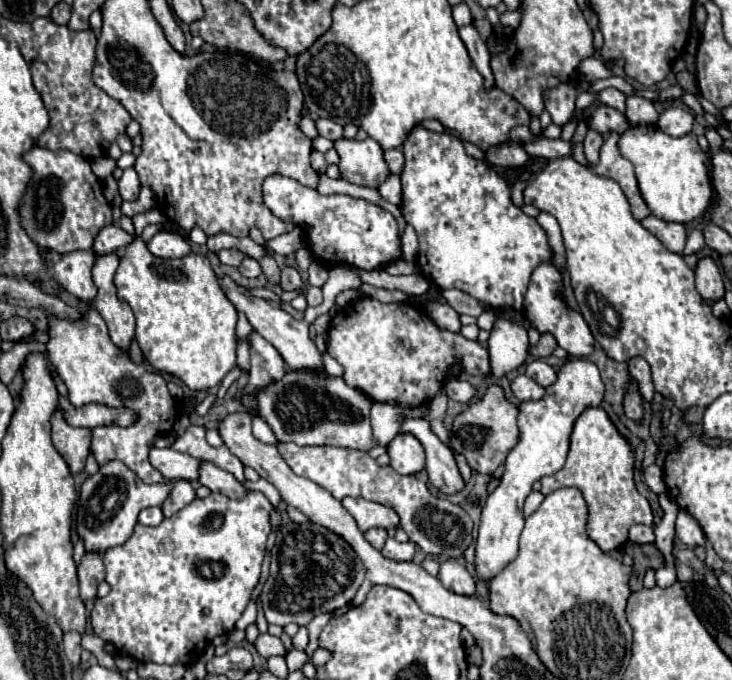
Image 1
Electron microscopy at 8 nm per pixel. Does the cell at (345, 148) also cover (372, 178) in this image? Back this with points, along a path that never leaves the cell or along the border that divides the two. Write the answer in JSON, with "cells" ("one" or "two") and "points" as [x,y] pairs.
{"cells":"one","points":[[356,158]]}

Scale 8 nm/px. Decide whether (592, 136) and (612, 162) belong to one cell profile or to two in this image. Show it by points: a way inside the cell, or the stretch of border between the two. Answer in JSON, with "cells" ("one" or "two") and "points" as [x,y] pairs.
{"cells":"two","points":[[592,166],[595,166],[599,162],[600,150],[603,146],[605,137]]}

